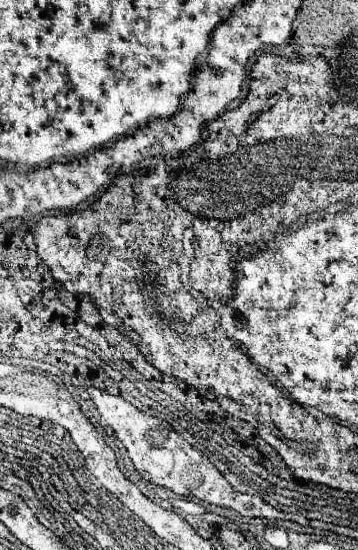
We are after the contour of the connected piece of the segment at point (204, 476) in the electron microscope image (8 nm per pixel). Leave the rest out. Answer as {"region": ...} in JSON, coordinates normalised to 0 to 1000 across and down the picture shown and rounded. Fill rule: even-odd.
{"region":[[[243,700],[237,707],[249,715],[249,725],[265,733],[277,755],[288,758],[288,765],[316,780],[327,798],[349,809],[377,853],[388,856],[388,864],[399,871],[411,871],[433,882],[466,885],[483,896],[500,896],[517,904],[545,904],[545,907],[578,911],[606,922],[662,925],[662,933],[673,933],[684,940],[802,944],[802,947],[824,947],[835,955],[858,955],[858,944],[846,944],[846,936],[791,936],[785,929],[746,922],[746,915],[735,915],[735,907],[723,907],[712,900],[684,900],[684,896],[651,893],[645,882],[628,875],[628,867],[601,853],[601,845],[561,820],[550,820],[539,809],[528,809],[517,798],[506,798],[466,765],[444,765],[422,755],[405,755],[388,744],[377,744],[360,729],[349,729],[344,722],[316,722],[293,711],[277,711],[260,700]]]}

